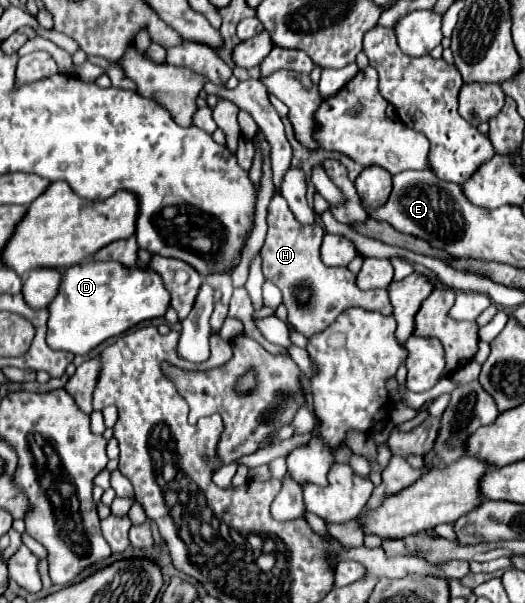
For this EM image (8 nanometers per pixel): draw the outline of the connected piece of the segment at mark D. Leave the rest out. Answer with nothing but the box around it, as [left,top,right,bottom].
[46,262,170,356]

